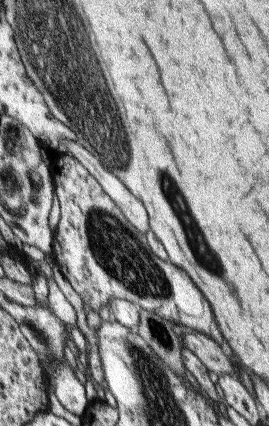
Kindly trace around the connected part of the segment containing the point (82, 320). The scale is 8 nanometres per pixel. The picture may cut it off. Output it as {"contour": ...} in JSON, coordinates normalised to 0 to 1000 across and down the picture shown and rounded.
{"contour":[[[201,620],[193,624],[193,653],[201,662],[216,667],[216,676],[230,681],[230,690],[245,695],[245,704],[275,718],[283,728],[283,770],[312,784],[320,793],[320,812],[327,812],[327,873],[335,873],[335,887],[364,901],[387,901],[387,873],[379,873],[379,859],[372,859],[372,836],[364,836],[364,817],[357,817],[357,775],[327,770],[320,765],[320,737],[305,728],[305,700],[290,695],[290,685],[253,667],[253,657],[230,648],[223,638],[223,624]]]}

